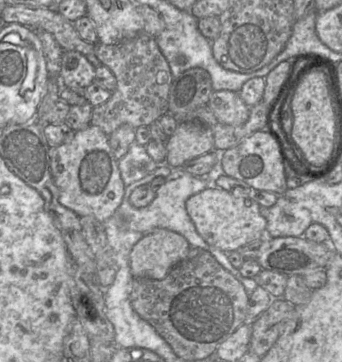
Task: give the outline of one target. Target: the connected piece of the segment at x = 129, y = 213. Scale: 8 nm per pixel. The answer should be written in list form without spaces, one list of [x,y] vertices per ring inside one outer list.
[[[174,169],[177,175],[169,180],[164,185],[160,186],[156,190],[156,196],[154,200],[143,208],[135,208],[129,202],[130,194],[136,187],[140,185],[147,185],[153,180],[151,173],[141,180],[135,181],[132,184],[125,186],[124,196],[121,205],[118,207],[117,214],[124,220],[128,228],[132,231],[147,234],[157,228],[165,228],[181,234],[191,245],[191,247],[200,248],[208,251],[228,272],[230,272],[245,288],[245,291],[250,296],[257,288],[258,284],[255,278],[246,278],[241,275],[239,269],[235,268],[229,261],[227,253],[210,246],[203,238],[198,234],[194,223],[186,210],[186,201],[189,197],[203,191],[209,185],[212,185],[211,177],[197,177],[193,176],[182,169]]]

